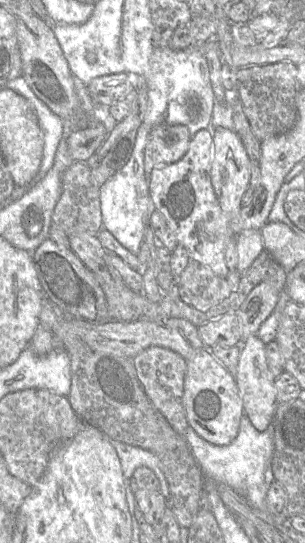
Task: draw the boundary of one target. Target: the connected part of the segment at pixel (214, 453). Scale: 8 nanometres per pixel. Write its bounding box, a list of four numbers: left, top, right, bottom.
[185,414,274,510]

